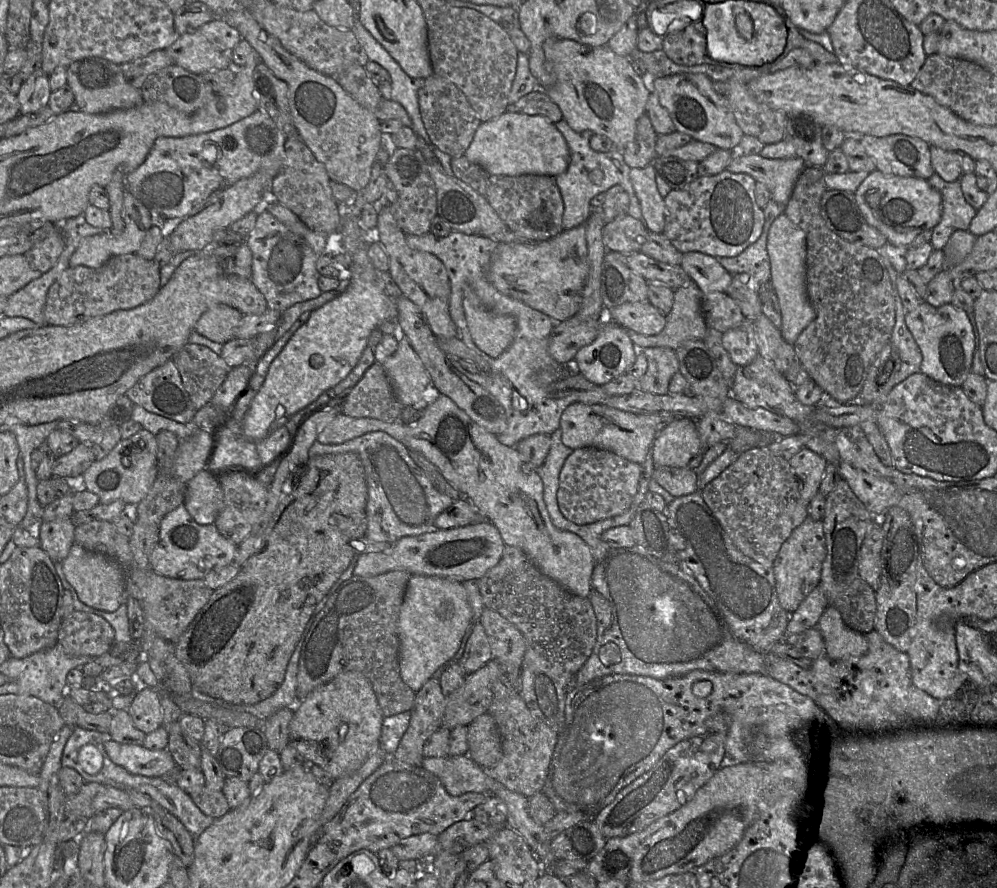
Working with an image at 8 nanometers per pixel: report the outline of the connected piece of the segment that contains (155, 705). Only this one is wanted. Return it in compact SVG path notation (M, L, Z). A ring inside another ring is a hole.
M144 687L135 695L129 709L136 728L145 734L151 733L163 725L163 711L160 696L155 689Z

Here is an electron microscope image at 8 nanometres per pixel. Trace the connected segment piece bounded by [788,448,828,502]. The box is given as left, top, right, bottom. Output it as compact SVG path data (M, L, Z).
M808 448L801 449L788 461L800 482L802 499L809 502L819 490L828 462Z

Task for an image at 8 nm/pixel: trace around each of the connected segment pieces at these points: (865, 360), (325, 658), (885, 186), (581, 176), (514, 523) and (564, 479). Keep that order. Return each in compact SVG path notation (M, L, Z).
M807 166L799 175L793 188L792 195L784 209L784 213L787 215L787 217L795 225L801 228L806 235L806 289L809 301L813 306L816 314L815 319L802 331L793 347L795 349L797 359L805 371L808 373L811 379L814 380L815 383L817 383L825 392L826 401L846 404L858 401L873 362L876 360L885 344L889 343L890 341L896 320L895 298L888 269L885 265L884 258L879 254L878 250L863 244L847 241L830 230L826 225L826 222L820 213L820 202L822 195L826 190L828 190L824 176L825 172L823 167Z
M404 570L389 571L371 577L353 575L331 594L316 617L311 616L303 634L298 663L296 695L299 701L318 687L332 681L342 671L349 670L360 672L370 681L384 717L410 712L416 692L407 686L400 676L398 632L400 610L410 577L411 574Z
M875 170L869 173L854 193L867 223L883 233L888 243L896 246L909 245L921 232L933 229L942 217L942 196L925 179Z
M564 119L554 124L565 138L570 153L570 162L567 170L555 176L556 184L560 189L564 202L563 230L570 230L585 223L593 212L591 205L593 197L607 191L614 185L622 186L629 195L627 214L643 221L641 206L629 177L630 167L624 161L623 150L595 151L589 144L590 138L594 135L592 131L576 132Z
M440 395L437 400L429 404L424 409L420 421L414 425L405 425L400 421L386 423L371 418L354 418L339 414L320 431L317 441L327 445L337 445L376 431L389 434L410 451L422 453L439 469L443 477L472 503L478 513L499 530L504 543L522 550L542 574L574 595L583 598L589 596L595 567L589 546L578 535L560 530L553 525L543 499L543 482L536 471L533 470L529 474L522 471L524 462L514 447L503 445L498 436L473 422L445 395Z
M577 448L566 459L559 475L557 503L562 515L578 525L591 524L622 514L637 493L642 465L599 448Z

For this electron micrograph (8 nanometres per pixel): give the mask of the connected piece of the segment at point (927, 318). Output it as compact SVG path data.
M924 300L905 315L905 323L922 353L920 372L933 380L961 387L971 371L975 337L967 313L950 303L932 306Z

